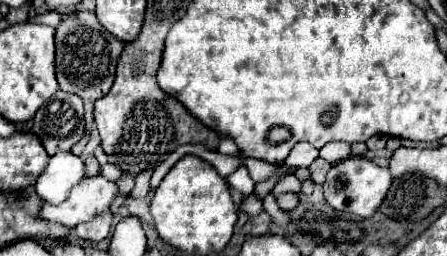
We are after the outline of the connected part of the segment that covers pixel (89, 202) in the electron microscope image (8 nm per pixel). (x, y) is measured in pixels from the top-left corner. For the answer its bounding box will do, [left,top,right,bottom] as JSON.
[40,175,118,227]

